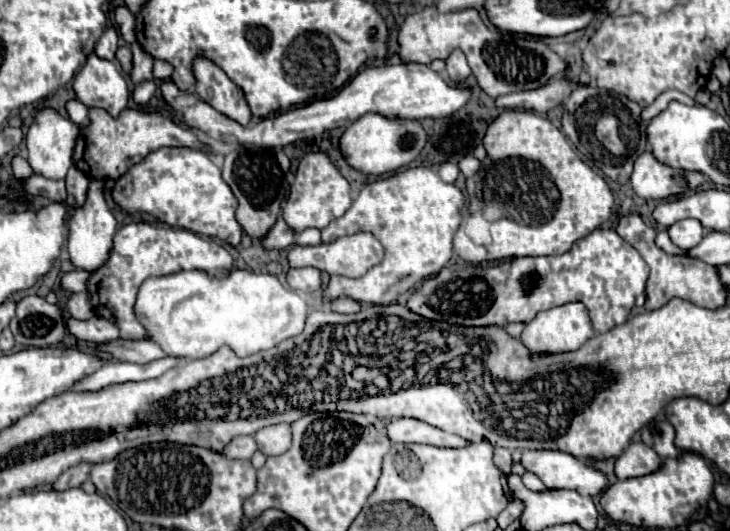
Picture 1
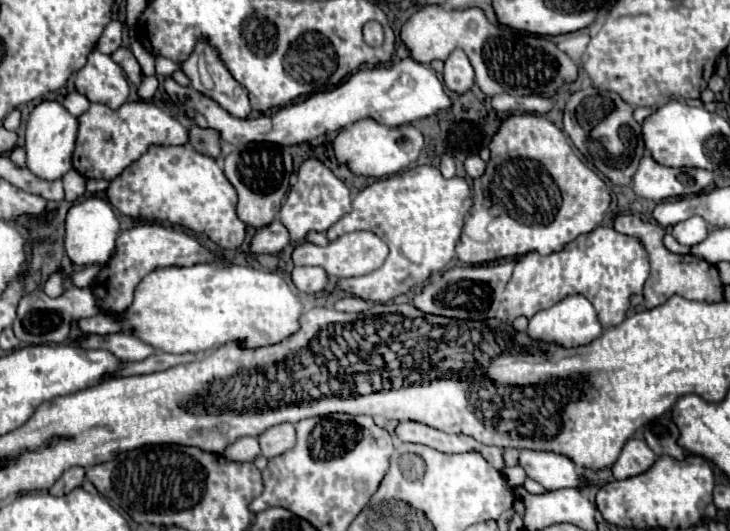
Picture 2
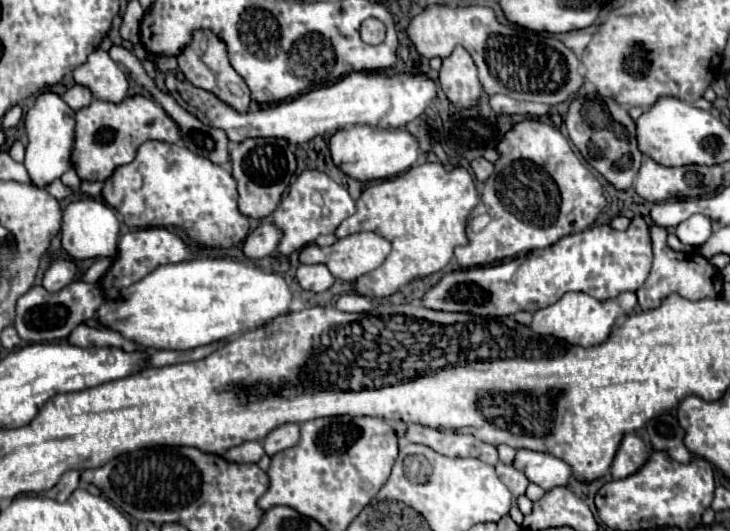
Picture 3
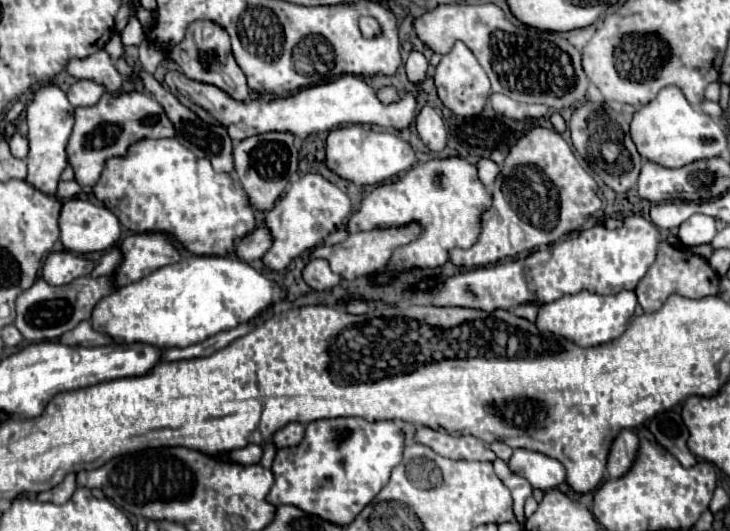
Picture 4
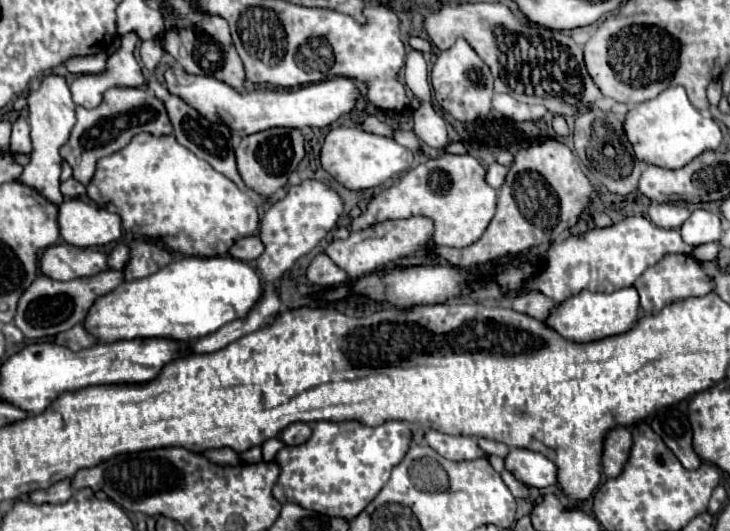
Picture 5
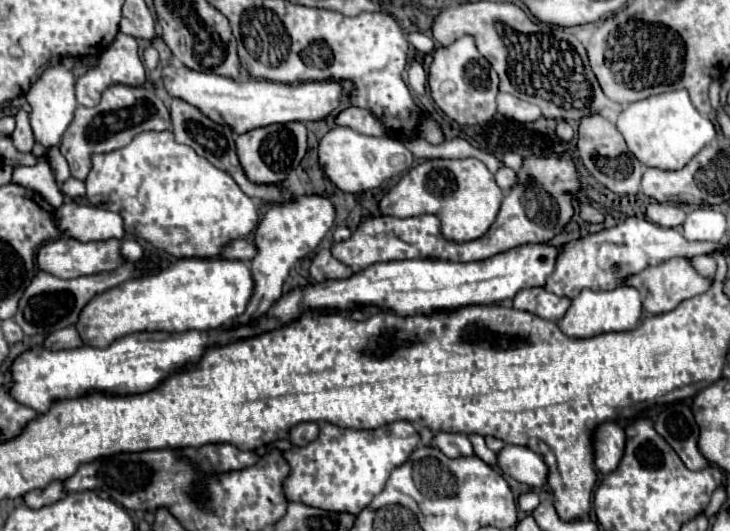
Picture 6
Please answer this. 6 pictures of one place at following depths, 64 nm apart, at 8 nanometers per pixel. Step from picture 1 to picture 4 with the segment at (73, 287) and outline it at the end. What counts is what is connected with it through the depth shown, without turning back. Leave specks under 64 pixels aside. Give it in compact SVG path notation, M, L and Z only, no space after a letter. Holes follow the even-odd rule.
M116 246L116 248L112 248L110 252L106 252L106 254L102 256L102 260L94 266L94 270L92 270L90 276L92 276L92 278L98 278L98 276L110 276L112 270L116 270L118 262L120 262L120 248Z

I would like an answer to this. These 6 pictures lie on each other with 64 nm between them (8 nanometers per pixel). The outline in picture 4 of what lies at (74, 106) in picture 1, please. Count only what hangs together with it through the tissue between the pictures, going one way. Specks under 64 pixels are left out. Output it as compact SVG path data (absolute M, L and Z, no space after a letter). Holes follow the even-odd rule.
M78 80L70 86L70 90L66 92L68 102L78 108L78 106L92 106L100 100L100 96L104 94L104 88L96 82L88 82L88 80Z

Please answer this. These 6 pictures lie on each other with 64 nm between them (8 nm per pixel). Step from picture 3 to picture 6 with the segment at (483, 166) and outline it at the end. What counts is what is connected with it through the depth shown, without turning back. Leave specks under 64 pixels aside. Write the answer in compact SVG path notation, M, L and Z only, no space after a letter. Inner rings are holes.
M502 166L502 168L498 168L498 172L494 174L494 180L496 180L498 188L506 192L506 190L510 190L510 188L516 184L516 172L514 172L512 168Z

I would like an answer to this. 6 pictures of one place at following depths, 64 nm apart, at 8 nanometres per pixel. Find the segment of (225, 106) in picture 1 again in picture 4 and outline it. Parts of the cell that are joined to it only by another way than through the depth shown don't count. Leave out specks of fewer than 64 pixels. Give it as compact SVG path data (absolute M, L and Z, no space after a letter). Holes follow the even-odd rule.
M192 22L186 30L184 40L180 44L176 44L168 54L190 80L222 88L238 102L244 102L244 100L250 98L250 90L246 86L244 72L236 66L236 60L232 58L230 38L214 22Z

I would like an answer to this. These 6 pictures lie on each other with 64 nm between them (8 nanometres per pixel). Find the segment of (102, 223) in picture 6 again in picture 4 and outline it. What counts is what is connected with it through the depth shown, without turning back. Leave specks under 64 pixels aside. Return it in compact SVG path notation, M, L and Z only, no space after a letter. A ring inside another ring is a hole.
M68 200L62 206L60 214L60 242L64 244L66 250L74 254L90 254L90 252L106 252L116 246L120 240L120 222L112 210L106 206L96 206L88 200Z

